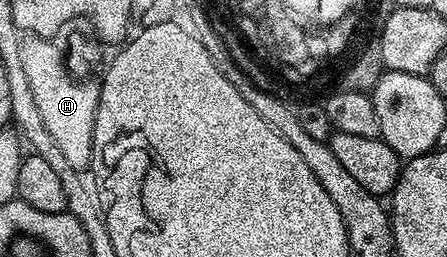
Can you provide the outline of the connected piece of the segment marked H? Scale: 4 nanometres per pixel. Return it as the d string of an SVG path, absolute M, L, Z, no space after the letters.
M32 34L22 35L20 39L19 58L43 125L55 138L55 144L63 158L67 158L67 163L72 168L85 170L93 164L93 131L101 97L100 87L96 83L85 84L89 82L74 76L69 71L66 57L53 45L52 39Z

